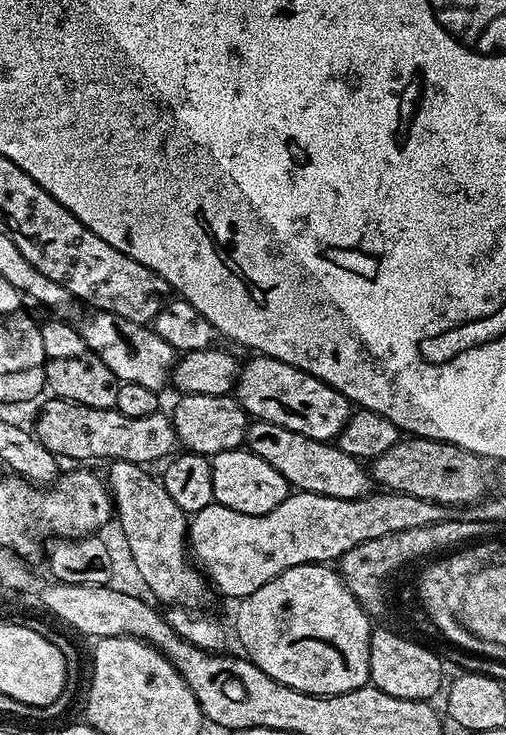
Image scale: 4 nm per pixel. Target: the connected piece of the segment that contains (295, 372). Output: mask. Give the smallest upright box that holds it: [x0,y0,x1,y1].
[234,354,354,441]

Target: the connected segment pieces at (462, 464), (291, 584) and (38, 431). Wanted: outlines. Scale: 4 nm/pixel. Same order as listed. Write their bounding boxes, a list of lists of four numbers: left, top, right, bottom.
[[370,438,490,506],[236,563,374,696],[34,398,178,466]]

